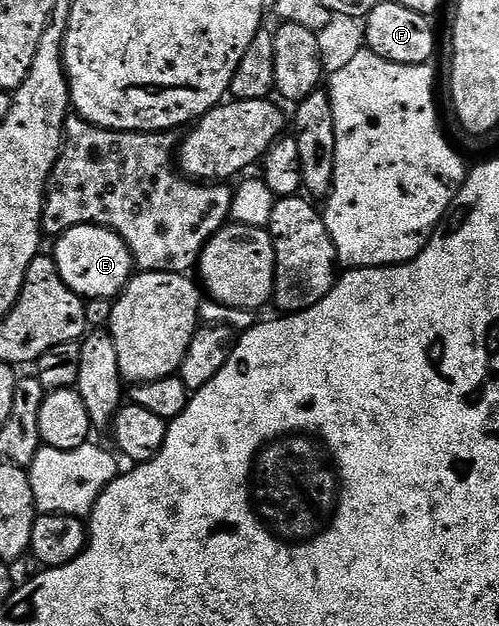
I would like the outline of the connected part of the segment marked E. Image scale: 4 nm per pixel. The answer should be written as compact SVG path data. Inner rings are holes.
M80 225L57 236L58 243L52 254L60 271L60 277L83 300L109 299L122 294L135 274L134 258L128 245L109 227Z

